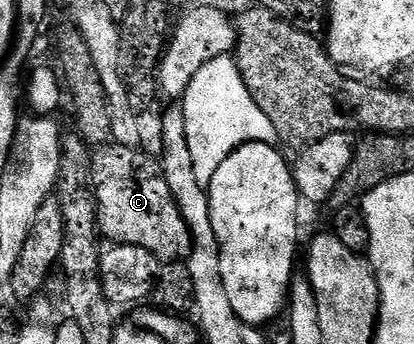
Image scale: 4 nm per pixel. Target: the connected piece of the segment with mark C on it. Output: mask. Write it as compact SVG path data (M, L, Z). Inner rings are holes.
M112 142L98 147L92 153L93 158L93 187L97 194L97 227L100 235L105 236L114 245L126 244L127 246L143 246L143 250L147 250L151 254L155 254L157 259L162 262L181 262L189 255L189 231L187 230L187 222L183 222L183 214L179 210L179 206L175 202L175 198L171 194L171 186L167 186L167 178L161 173L161 166L156 155L148 156L145 150L141 148L128 148L122 144L114 144Z

